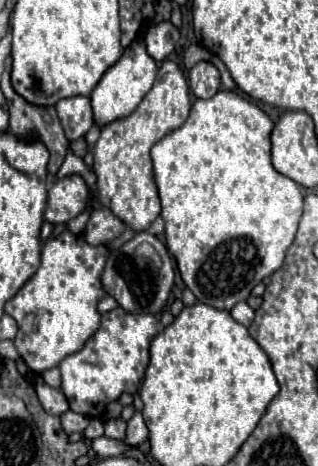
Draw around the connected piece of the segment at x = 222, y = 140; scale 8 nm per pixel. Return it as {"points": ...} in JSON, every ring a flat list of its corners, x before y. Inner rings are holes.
{"points":[[222,89,210,99,196,99,184,125,170,131,166,137,162,137,152,147,152,163,154,163,156,185,158,185,158,193,160,193,160,201,162,201,162,219,166,223,168,251,174,255,178,271,180,271,186,287,196,295,198,301,212,305,216,309,230,311,238,301,246,301,250,297,250,291,254,285,258,285,266,275,272,275,276,269,280,269,284,263,286,249,290,247,290,243,294,241,294,235,298,231,298,223,300,223,300,215,302,215,302,193,300,193,300,187,290,177,278,173,272,167,272,161,270,161,270,133,272,133,272,129,274,129,274,121,256,103,242,99,234,91]]}

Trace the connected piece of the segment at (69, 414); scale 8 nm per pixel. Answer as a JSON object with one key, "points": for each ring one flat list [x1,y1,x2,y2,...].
{"points":[[66,411,60,419,62,419,62,427,68,435,72,435,76,431,82,433,88,427,88,417,80,415,80,413,74,413,74,411]]}

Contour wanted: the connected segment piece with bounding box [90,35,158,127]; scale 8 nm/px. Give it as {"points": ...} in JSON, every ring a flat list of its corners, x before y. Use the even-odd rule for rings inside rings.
{"points":[[140,35,136,41,132,41,124,49,124,55,102,75,102,79,94,87,94,91,90,95,92,109,94,109,94,121,100,127,104,127,112,119,120,119,124,115,130,115,136,109,136,105,140,103,140,99,144,99,144,95,150,91,156,71,158,71,158,63,148,55,148,51,144,47,144,39]]}

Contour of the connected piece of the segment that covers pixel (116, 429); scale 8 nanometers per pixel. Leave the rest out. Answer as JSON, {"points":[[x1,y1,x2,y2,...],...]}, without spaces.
{"points":[[122,417,108,419,104,423,104,435,110,437,110,439,124,439,124,435,126,435,126,421]]}

